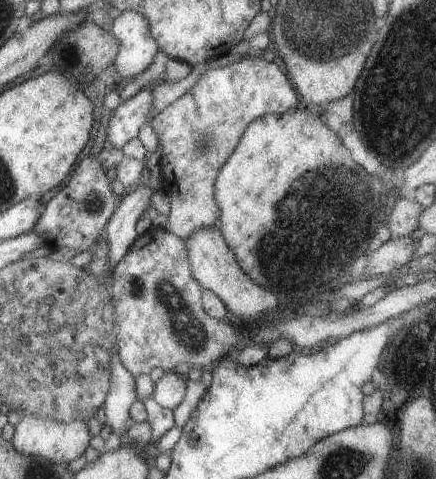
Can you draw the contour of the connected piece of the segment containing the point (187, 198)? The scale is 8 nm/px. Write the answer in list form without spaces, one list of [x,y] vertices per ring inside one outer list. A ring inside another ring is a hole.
[[[256,54],[244,57],[237,63],[217,67],[211,60],[207,63],[207,71],[197,78],[197,81],[182,93],[173,103],[164,107],[155,117],[151,119],[153,131],[159,141],[159,160],[161,168],[162,190],[169,198],[170,210],[166,215],[166,226],[164,227],[177,239],[187,241],[189,235],[195,233],[195,229],[201,227],[213,227],[218,225],[220,211],[215,201],[214,181],[227,161],[227,157],[237,147],[241,134],[245,131],[248,123],[254,119],[267,114],[280,115],[292,111],[300,106],[298,95],[287,79],[284,70],[275,62],[263,61],[256,58]]]

